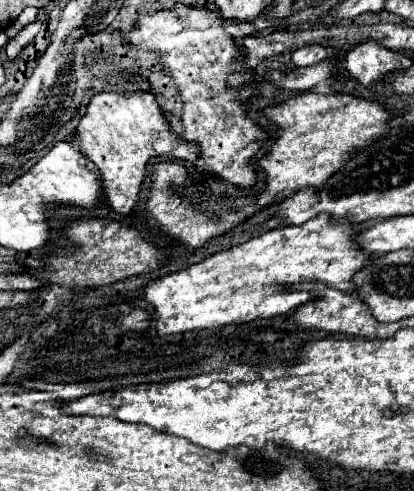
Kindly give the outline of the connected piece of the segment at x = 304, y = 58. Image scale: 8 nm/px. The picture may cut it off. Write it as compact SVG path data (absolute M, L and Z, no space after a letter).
M305 45L305 47L291 53L291 63L295 67L317 65L319 61L323 61L327 57L327 53L329 53L329 49L323 45Z

